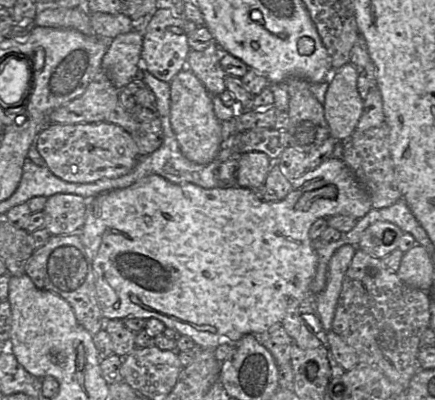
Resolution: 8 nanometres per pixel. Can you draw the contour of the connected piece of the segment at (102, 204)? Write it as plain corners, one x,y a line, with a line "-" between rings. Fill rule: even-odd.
332,156
317,168
307,170
300,178
293,180
292,189
288,195
281,201
275,202
260,199
251,189
235,185
206,189
192,183
174,184
157,174
151,174
126,188
103,192
87,200
84,224
77,234
92,262
96,295
105,320
124,320
129,317
144,320
156,318
165,327
176,330
180,335
191,337
196,346
215,349
223,341
237,343
246,334
260,334
267,331
272,325
282,323
289,298
296,298
300,301
300,305
314,303
316,295
312,294
310,284
316,274
318,256
309,237
311,225
318,218
329,218
335,215
347,215
360,219
371,209
372,204
368,191
360,184
341,156

